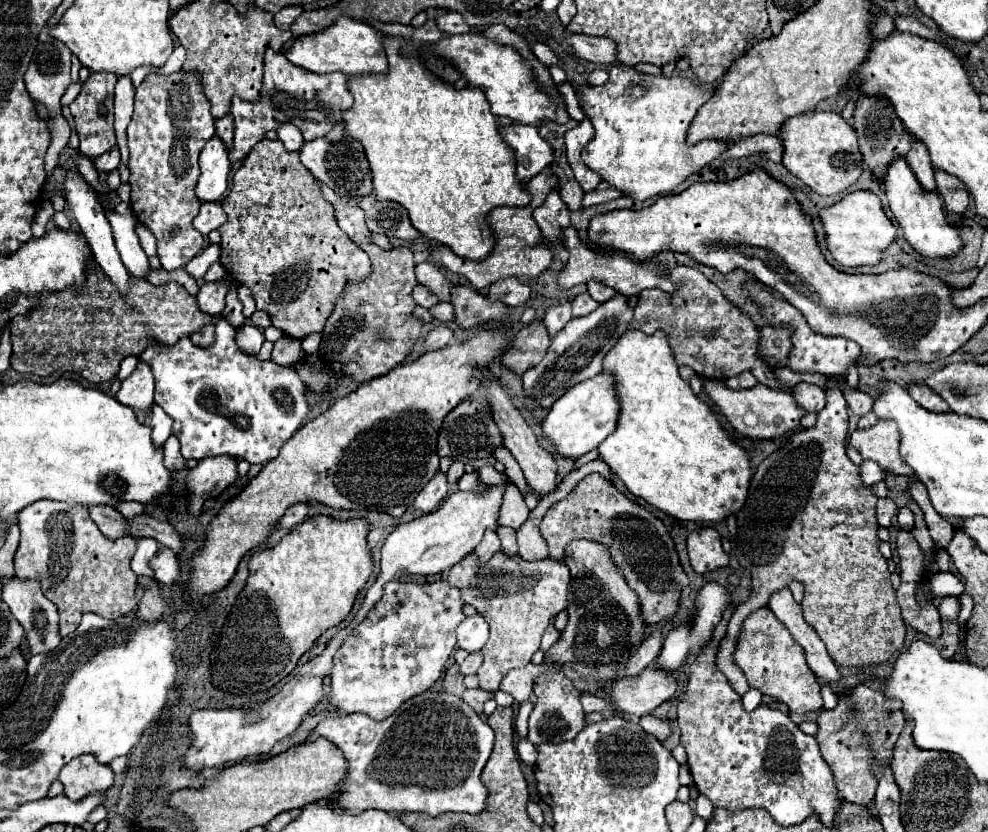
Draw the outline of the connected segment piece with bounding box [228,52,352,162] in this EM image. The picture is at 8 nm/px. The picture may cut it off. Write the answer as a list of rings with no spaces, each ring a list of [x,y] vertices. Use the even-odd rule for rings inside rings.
[[[270,52],[264,56],[264,80],[258,102],[244,102],[242,98],[232,98],[230,114],[234,118],[234,144],[228,150],[230,162],[240,162],[248,156],[252,146],[260,142],[268,130],[276,130],[278,124],[294,124],[300,128],[304,140],[314,140],[326,136],[326,132],[342,122],[342,112],[352,104],[352,94],[348,92],[346,76],[342,72],[314,74],[300,66],[288,62],[282,52]],[[272,92],[286,92],[294,102],[266,102]]]

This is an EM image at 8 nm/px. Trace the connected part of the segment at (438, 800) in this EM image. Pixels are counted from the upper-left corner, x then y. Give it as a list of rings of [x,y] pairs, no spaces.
[[[426,690],[414,696],[412,700],[406,700],[392,716],[380,722],[364,714],[344,714],[336,718],[326,718],[308,736],[308,740],[316,740],[318,736],[336,742],[348,762],[350,774],[340,784],[340,792],[334,798],[334,802],[338,804],[336,810],[360,814],[368,808],[376,808],[384,812],[424,812],[428,816],[440,816],[444,812],[480,814],[486,810],[488,788],[480,780],[480,774],[490,758],[494,732],[482,720],[480,714],[472,712],[472,708],[468,708],[468,704],[454,694]]]

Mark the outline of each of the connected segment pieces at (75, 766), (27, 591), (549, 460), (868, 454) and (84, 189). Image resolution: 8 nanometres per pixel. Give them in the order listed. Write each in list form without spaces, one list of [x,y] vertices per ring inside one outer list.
[[[80,756],[60,770],[58,780],[64,784],[64,796],[80,802],[90,794],[106,792],[114,782],[114,772],[106,764],[96,764],[92,756]]]
[[[6,580],[4,582],[4,590],[2,590],[2,600],[8,602],[10,612],[14,614],[14,618],[22,624],[22,628],[26,630],[26,640],[30,646],[30,654],[48,654],[52,652],[58,644],[60,644],[60,634],[58,634],[58,608],[42,596],[40,584],[32,582],[32,580]]]
[[[490,376],[486,380],[486,388],[488,388],[488,404],[492,406],[492,414],[494,414],[494,420],[504,436],[504,446],[512,452],[512,456],[516,458],[516,462],[520,464],[520,468],[524,470],[524,476],[526,476],[526,482],[528,486],[540,494],[540,496],[548,496],[550,492],[554,492],[554,488],[558,486],[556,482],[556,460],[554,460],[554,454],[550,454],[548,450],[542,448],[542,444],[538,442],[536,434],[530,430],[530,426],[526,424],[526,420],[520,416],[520,412],[512,406],[510,398],[506,396],[506,392],[498,386],[498,382],[490,382]]]
[[[880,420],[868,430],[854,430],[850,436],[850,444],[860,450],[864,460],[874,460],[892,474],[914,476],[912,468],[898,454],[900,432],[894,420]]]
[[[66,174],[66,184],[64,184],[64,188],[66,188],[64,198],[70,202],[72,216],[76,218],[76,222],[78,222],[78,226],[80,226],[80,230],[82,230],[82,234],[84,234],[84,238],[86,238],[90,250],[92,250],[92,254],[94,254],[94,260],[104,268],[104,272],[110,276],[110,280],[114,282],[114,286],[120,288],[122,294],[128,292],[130,274],[128,274],[128,270],[124,268],[124,264],[122,264],[122,260],[120,260],[120,256],[118,256],[118,252],[116,252],[116,246],[112,244],[112,236],[110,236],[112,232],[110,232],[110,228],[108,228],[108,220],[106,220],[106,216],[104,216],[104,212],[102,212],[102,206],[100,206],[98,200],[94,198],[94,192],[88,188],[88,184],[86,184],[78,174],[76,174],[76,176]]]

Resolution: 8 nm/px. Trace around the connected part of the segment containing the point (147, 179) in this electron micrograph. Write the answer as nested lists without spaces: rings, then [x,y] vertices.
[[[174,72],[170,76],[148,76],[144,86],[136,88],[134,114],[128,124],[130,148],[130,188],[132,212],[148,226],[158,242],[158,258],[162,268],[184,268],[202,246],[202,234],[192,226],[200,208],[194,188],[198,180],[198,154],[214,136],[214,118],[210,104],[200,94],[196,74]]]

